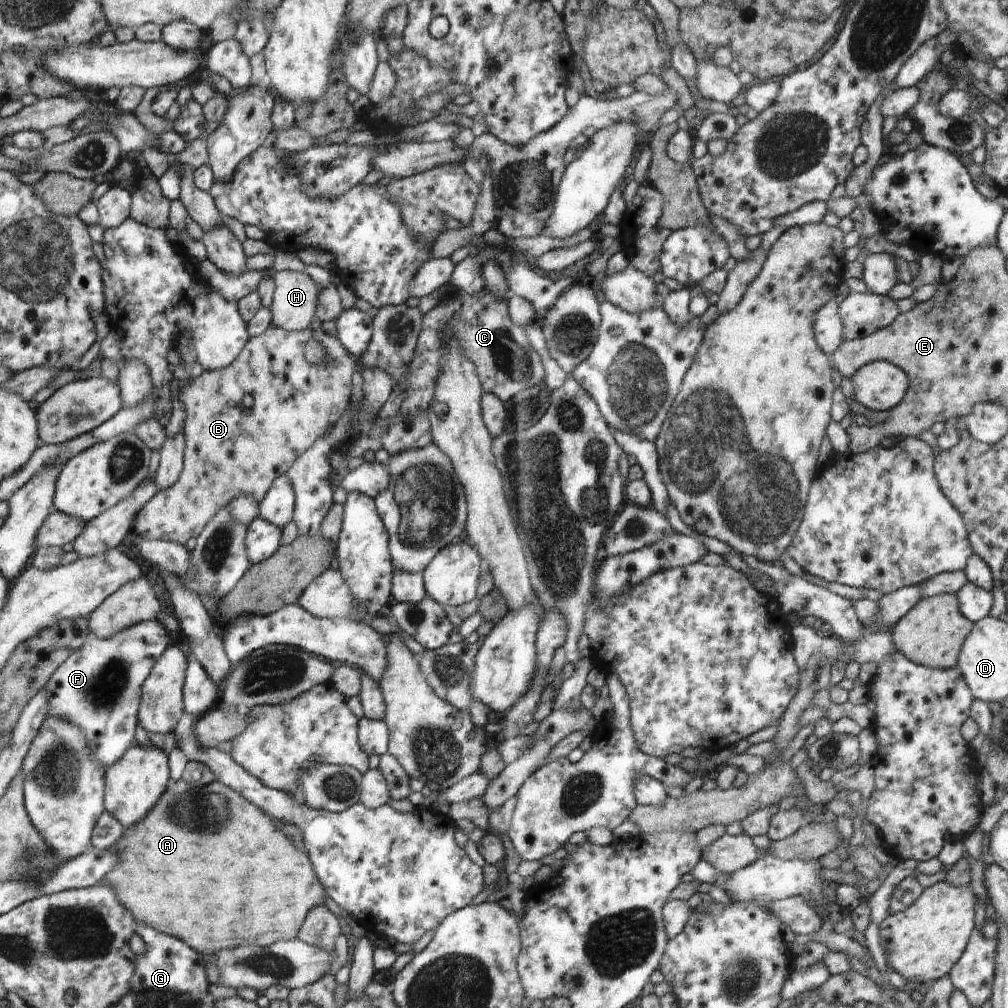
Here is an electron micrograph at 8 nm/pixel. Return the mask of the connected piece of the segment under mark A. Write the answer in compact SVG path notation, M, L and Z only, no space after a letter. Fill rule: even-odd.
M170 779L169 788L165 790L156 806L150 809L150 812L142 820L136 821L132 826L128 827L130 832L128 834L124 833L115 845L112 845L110 849L106 849L115 851L119 859L114 868L106 874L105 879L102 879L100 883L107 884L114 889L121 903L133 915L136 924L140 923L147 927L154 927L159 932L178 938L178 940L185 942L190 948L202 954L215 954L218 956L223 949L234 949L236 944L240 946L242 944L257 943L265 947L273 945L276 941L294 940L297 938L310 910L316 905L324 904L325 887L321 885L321 881L317 878L309 854L306 851L296 850L280 828L275 828L267 815L264 815L249 799L245 799L242 794L238 794L237 790L232 790L223 782L212 781L210 784L198 788L198 786L192 786L192 784L188 784L182 779L177 781Z

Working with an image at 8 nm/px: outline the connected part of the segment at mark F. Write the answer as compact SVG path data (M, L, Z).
M160 620L142 621L137 625L129 626L112 637L98 638L92 636L56 669L48 679L47 690L47 716L64 717L76 723L87 736L89 745L95 757L106 767L124 756L135 742L137 712L140 706L142 685L156 661L164 650L168 649L168 632L160 624Z

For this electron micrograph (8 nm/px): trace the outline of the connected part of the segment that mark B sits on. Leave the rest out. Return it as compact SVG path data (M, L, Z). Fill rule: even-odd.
M320 318L314 319L312 324L301 331L287 331L282 327L271 324L261 335L249 337L249 342L242 349L240 356L222 370L205 370L198 378L190 378L192 382L185 388L180 390L179 399L185 404L186 418L183 428L185 434L185 449L183 452L183 469L181 470L179 479L167 489L160 489L152 500L145 502L144 506L137 512L135 516L135 524L132 528L132 536L138 540L144 541L170 541L181 545L186 544L190 538L198 538L205 526L213 520L214 516L220 512L221 508L230 505L232 501L238 497L250 497L257 503L265 498L265 494L272 488L272 484L278 477L289 472L292 463L304 454L312 444L322 438L331 424L342 416L345 408L350 405L350 394L352 394L352 374L356 370L360 370L362 364L360 358L351 355L349 351L342 346L340 339L334 334L330 334L330 330L326 330L326 321ZM309 340L317 340L324 347L324 360L319 364L312 364L304 354L304 347Z

